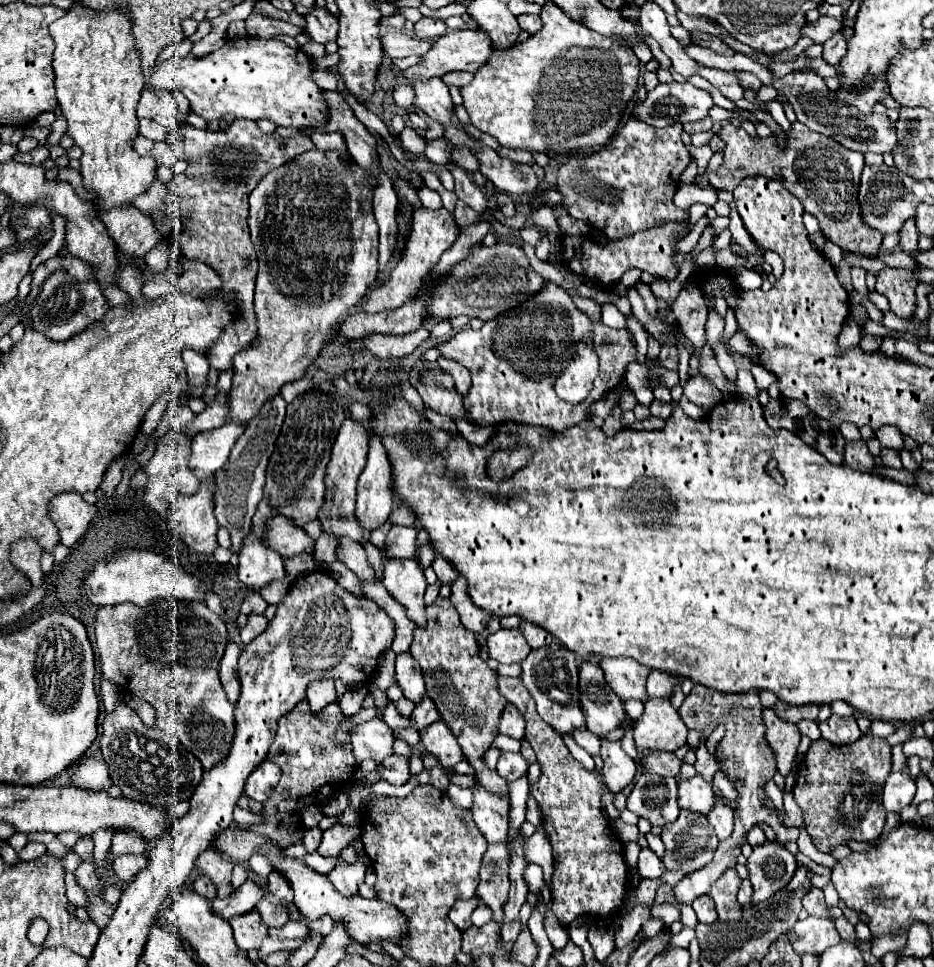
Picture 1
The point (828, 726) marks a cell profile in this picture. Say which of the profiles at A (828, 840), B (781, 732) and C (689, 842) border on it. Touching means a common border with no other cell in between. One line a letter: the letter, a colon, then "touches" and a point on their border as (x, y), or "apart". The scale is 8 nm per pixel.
A: touches (839, 745)
B: apart
C: apart

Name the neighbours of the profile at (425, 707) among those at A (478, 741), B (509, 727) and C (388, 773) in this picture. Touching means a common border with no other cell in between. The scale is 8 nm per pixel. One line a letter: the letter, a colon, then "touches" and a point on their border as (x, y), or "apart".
A: touches (435, 706)
B: apart
C: apart

